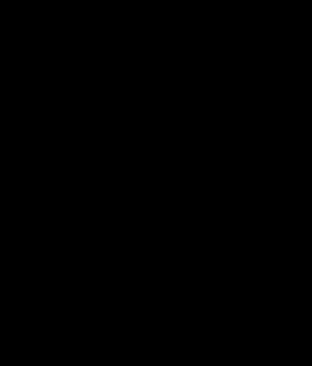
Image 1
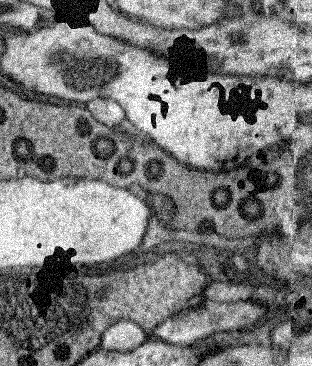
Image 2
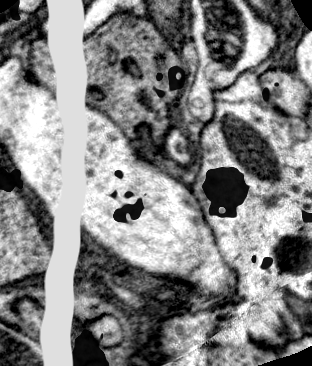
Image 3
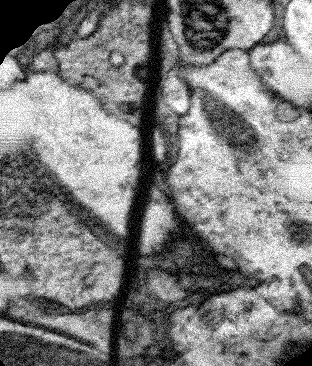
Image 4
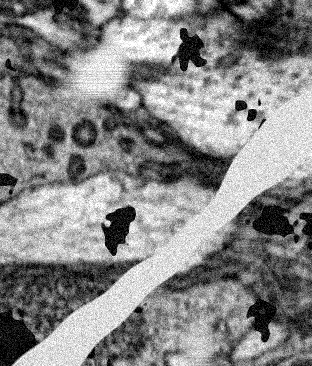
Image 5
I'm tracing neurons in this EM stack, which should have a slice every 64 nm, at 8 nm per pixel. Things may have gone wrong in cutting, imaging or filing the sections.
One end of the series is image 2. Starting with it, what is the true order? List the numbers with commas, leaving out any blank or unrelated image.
2, 5, 4, 3

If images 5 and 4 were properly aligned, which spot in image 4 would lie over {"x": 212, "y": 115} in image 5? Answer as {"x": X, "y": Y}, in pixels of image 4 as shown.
{"x": 215, "y": 184}

